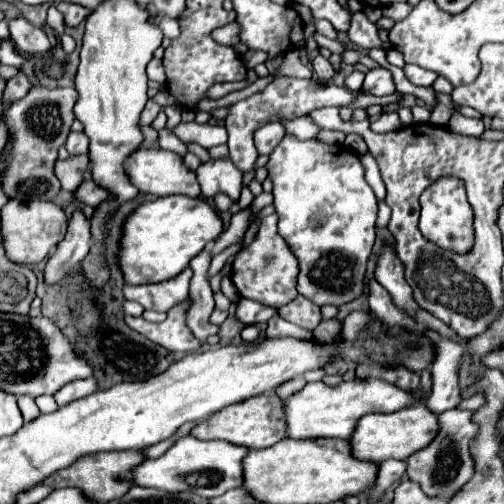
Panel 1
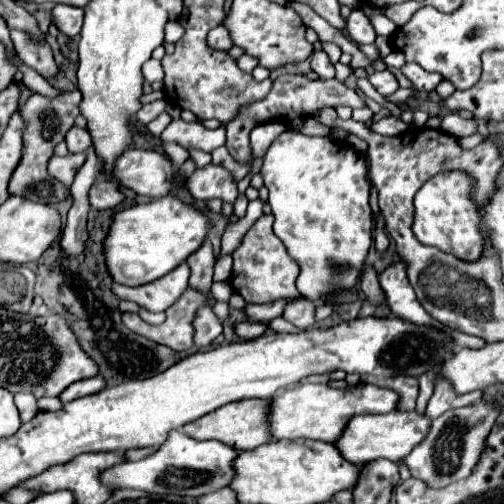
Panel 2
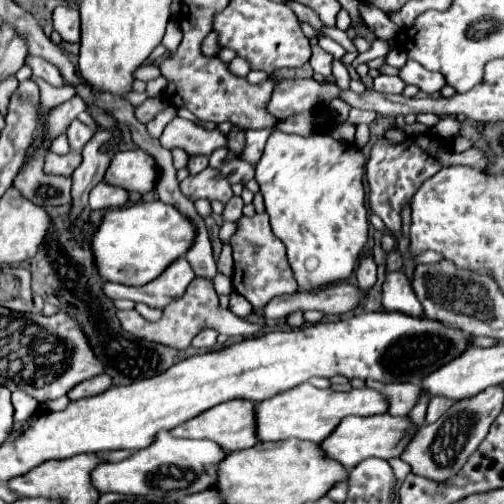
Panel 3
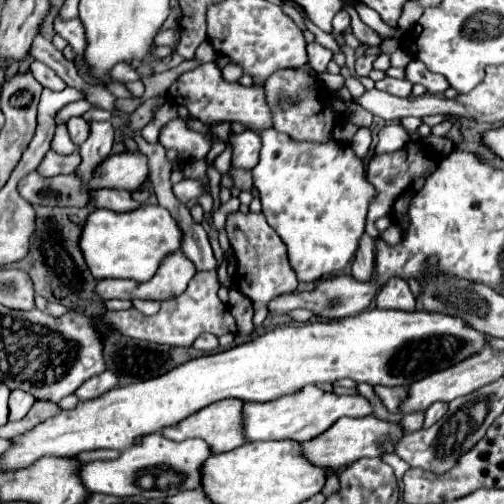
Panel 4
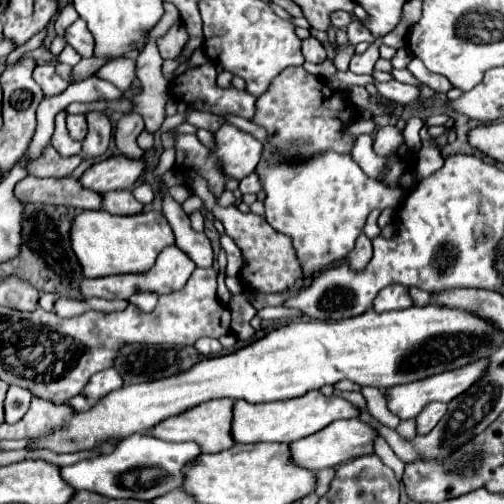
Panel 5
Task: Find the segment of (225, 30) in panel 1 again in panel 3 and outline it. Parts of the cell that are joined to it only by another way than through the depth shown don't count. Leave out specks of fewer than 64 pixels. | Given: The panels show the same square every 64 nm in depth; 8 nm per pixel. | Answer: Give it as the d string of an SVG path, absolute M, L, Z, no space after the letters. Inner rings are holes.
M210 32L210 34L206 36L202 48L204 48L204 54L208 54L208 56L214 54L214 56L216 56L216 54L222 50L222 46L220 46L220 42L218 42L218 32Z

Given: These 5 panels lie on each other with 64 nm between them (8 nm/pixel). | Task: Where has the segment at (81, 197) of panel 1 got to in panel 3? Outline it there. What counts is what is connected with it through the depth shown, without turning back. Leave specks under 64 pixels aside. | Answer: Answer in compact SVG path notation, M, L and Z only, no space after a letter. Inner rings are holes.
M100 182L96 188L90 192L90 208L92 210L106 210L106 208L120 208L128 200L128 192L124 188L104 184Z

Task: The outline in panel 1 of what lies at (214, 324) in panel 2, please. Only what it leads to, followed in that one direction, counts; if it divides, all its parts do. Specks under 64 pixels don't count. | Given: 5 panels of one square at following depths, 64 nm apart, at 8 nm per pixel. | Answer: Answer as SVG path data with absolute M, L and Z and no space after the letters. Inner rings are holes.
M204 250L196 260L192 260L190 268L194 270L192 284L190 284L190 306L186 310L186 326L192 330L192 334L206 342L210 334L218 332L218 326L212 326L208 322L212 310L214 310L214 298L208 284L208 266L210 266L210 252Z

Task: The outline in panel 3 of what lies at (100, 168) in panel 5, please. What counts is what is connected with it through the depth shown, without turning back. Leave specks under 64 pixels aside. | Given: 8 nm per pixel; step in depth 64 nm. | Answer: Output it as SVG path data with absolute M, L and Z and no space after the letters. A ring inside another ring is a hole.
M128 150L128 152L116 152L112 156L104 182L120 186L128 192L148 194L156 190L158 176L160 174L156 162L150 154L146 154L144 150Z

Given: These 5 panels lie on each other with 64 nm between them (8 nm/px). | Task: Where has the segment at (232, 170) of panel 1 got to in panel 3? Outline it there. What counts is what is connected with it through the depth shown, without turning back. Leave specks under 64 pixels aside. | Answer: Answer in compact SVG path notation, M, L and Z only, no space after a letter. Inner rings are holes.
M210 166L206 170L182 180L180 188L193 201L200 199L230 200L234 196L232 186L226 180L226 176L222 176L220 170L214 170Z

